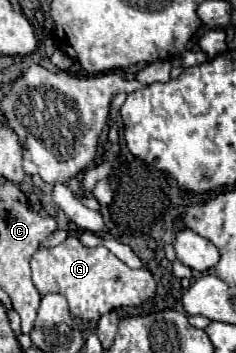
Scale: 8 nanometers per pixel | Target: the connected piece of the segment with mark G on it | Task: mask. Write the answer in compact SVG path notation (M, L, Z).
M73 235L68 236L61 245L39 249L31 259L31 269L33 283L41 295L55 291L65 295L71 315L85 321L99 319L111 309L141 305L155 295L155 279L147 269L129 269L107 247L83 247Z

